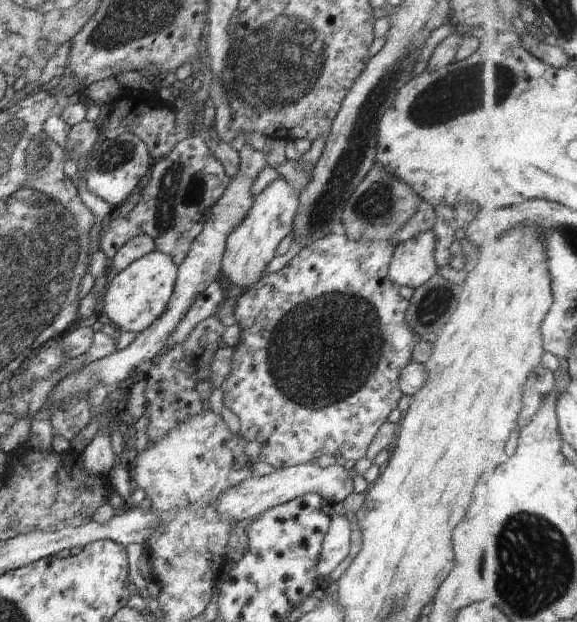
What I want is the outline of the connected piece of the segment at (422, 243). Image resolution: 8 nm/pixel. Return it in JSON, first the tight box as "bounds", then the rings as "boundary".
{"bounds":[388,232,437,287],"boundary":[[[432,232],[422,233],[409,241],[395,246],[388,269],[388,279],[400,287],[422,287],[437,274],[435,261],[436,239]]]}

